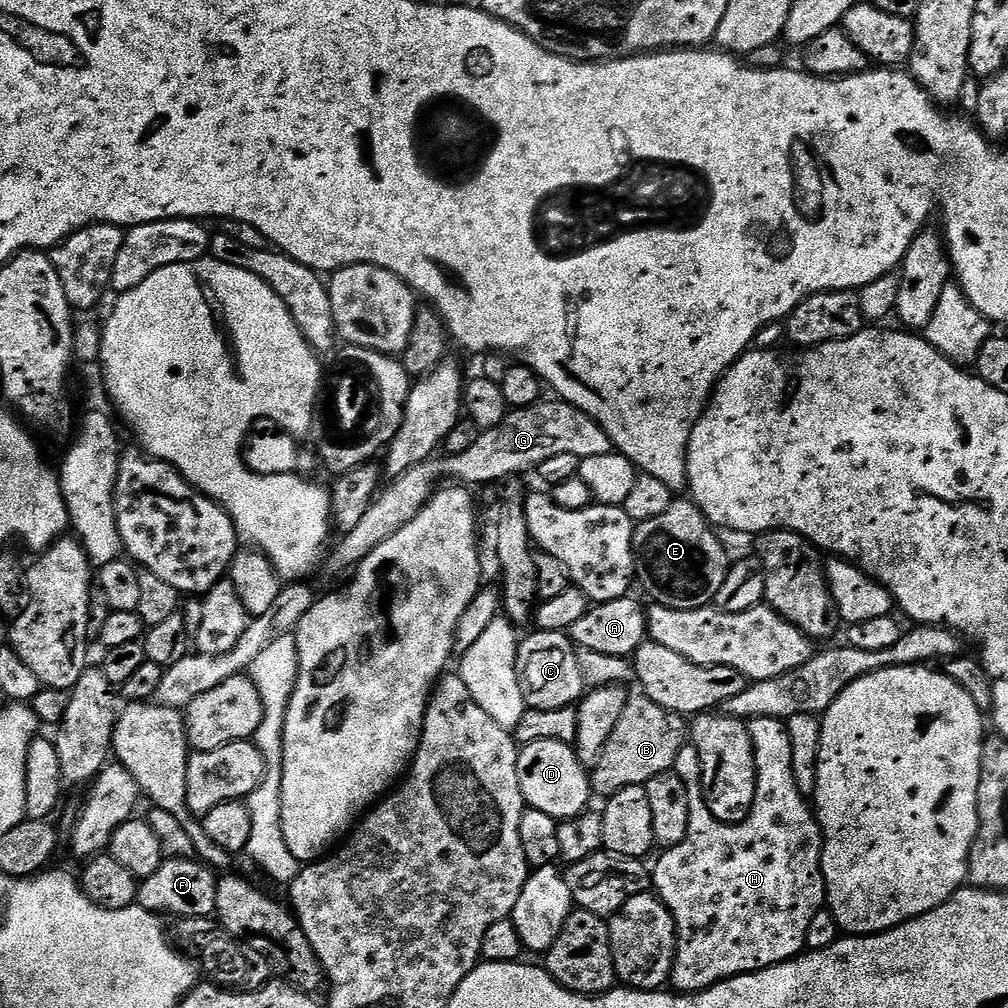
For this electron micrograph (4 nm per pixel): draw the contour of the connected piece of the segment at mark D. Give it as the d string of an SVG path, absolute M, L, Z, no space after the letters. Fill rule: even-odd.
M530 742L519 749L518 786L524 795L524 803L542 814L550 814L557 822L573 820L589 807L588 796L593 795L589 773L576 756L571 744L554 742Z

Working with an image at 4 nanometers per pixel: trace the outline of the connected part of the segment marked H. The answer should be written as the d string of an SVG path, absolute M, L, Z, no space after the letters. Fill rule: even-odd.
M769 720L755 725L752 732L752 744L756 747L756 797L752 803L752 812L742 824L723 824L718 822L710 814L710 810L704 801L704 788L700 785L700 759L695 748L685 746L676 759L675 771L686 782L686 790L690 794L690 826L686 838L678 842L678 846L663 849L659 854L660 861L654 864L654 892L655 895L667 906L668 913L672 915L672 921L676 924L676 965L672 968L670 984L677 993L691 994L693 992L705 992L721 980L729 980L735 976L745 976L751 972L761 972L775 964L781 964L787 960L794 960L805 951L806 930L814 914L818 914L825 907L826 893L824 890L824 871L820 865L820 849L822 837L820 824L816 820L815 811L806 801L805 793L798 790L798 782L794 778L792 769L792 751L790 750L790 738L785 721Z

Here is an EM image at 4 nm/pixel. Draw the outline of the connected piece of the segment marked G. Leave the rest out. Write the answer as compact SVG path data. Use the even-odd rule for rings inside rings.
M548 398L541 399L539 404L535 404L534 406L526 406L525 408L513 408L509 411L507 418L503 420L498 426L494 426L493 428L485 428L481 431L480 437L477 442L475 442L468 450L462 451L462 453L458 453L456 455L445 455L443 457L444 460L436 460L433 459L431 462L425 462L423 464L416 464L410 470L406 470L402 473L402 475L395 477L391 481L392 485L389 486L388 489L385 487L383 491L377 495L376 499L372 501L372 505L370 506L370 510L366 510L366 514L362 517L362 522L358 522L358 526L354 526L354 530L350 530L349 532L343 533L340 545L337 546L336 549L332 552L332 568L336 572L344 572L349 568L349 570L355 569L360 565L364 559L370 555L371 552L376 551L377 546L380 543L386 542L388 538L390 538L396 531L402 530L404 526L411 519L415 518L416 515L424 508L424 504L427 503L429 499L433 496L433 493L436 492L438 488L438 482L436 482L436 476L452 476L456 475L455 478L461 485L465 486L473 486L472 484L492 484L495 485L497 482L504 480L508 476L520 476L521 474L525 474L524 472L528 472L531 470L539 469L539 466L542 462L546 462L546 458L554 458L557 454L574 454L575 456L579 456L581 460L585 460L586 458L594 458L595 456L601 456L602 454L606 454L607 452L613 451L612 443L610 442L610 438L606 434L606 430L602 430L602 426L598 426L598 422L594 422L594 418L590 418L586 414L582 414L582 410L578 410L574 406L570 406L565 402L565 400L559 398L551 398L552 400L548 400Z

